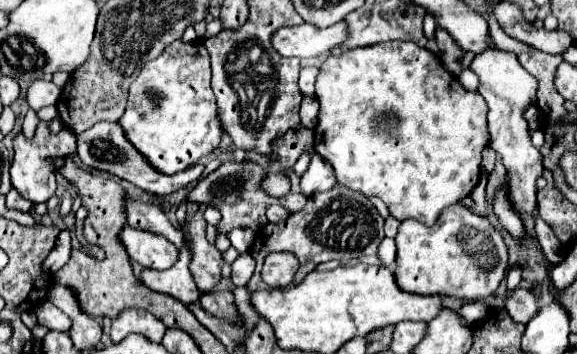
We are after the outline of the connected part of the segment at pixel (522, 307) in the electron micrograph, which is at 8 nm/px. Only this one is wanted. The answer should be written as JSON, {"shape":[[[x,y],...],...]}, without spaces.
{"shape":[[[514,289],[510,291],[508,299],[506,299],[506,309],[512,315],[514,321],[518,323],[528,323],[532,319],[532,315],[536,315],[536,303],[534,303],[534,295],[526,289]]]}

